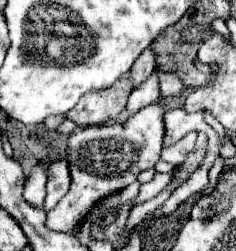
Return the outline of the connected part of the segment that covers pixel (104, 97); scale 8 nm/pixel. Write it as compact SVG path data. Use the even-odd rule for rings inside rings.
M121 79L109 89L89 93L67 113L67 119L71 119L77 125L99 125L103 121L109 121L121 111L125 111L129 91L131 81Z

